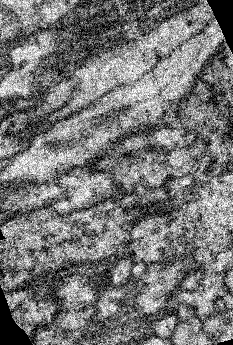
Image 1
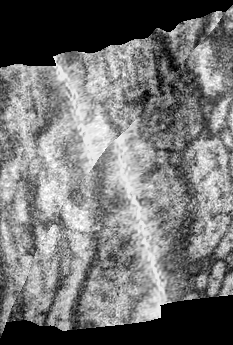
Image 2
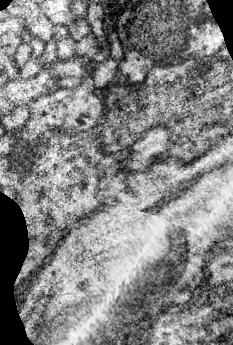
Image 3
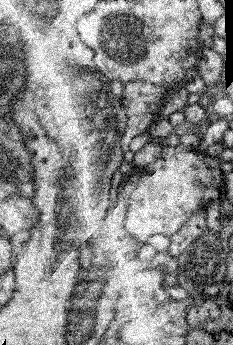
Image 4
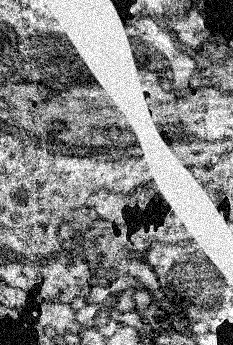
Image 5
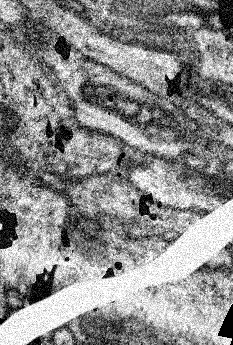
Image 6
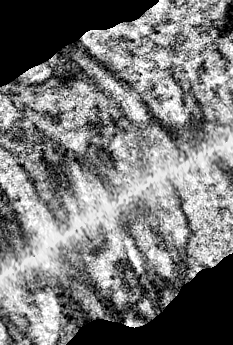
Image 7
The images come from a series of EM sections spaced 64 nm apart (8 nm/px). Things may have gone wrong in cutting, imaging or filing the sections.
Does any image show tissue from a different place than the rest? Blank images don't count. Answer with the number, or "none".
4

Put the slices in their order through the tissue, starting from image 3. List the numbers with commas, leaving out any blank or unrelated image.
3, 5, 2, 1, 6, 7

